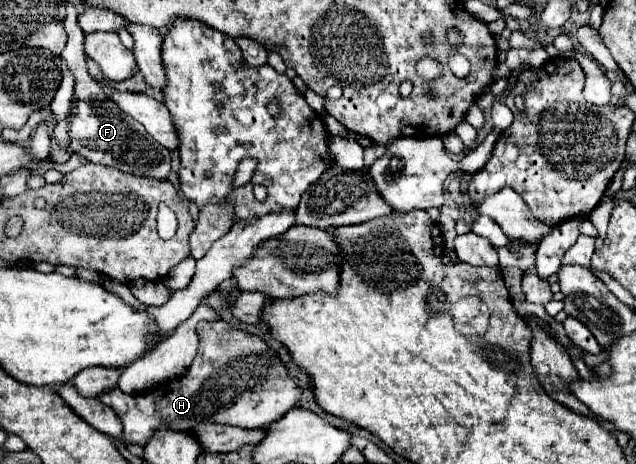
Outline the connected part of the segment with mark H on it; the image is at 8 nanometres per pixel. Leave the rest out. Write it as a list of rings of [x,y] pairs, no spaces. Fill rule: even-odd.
[[[223,320],[199,322],[197,334],[199,334],[199,350],[193,364],[185,372],[185,376],[167,380],[139,394],[125,394],[119,388],[113,388],[99,396],[99,400],[105,406],[113,408],[115,414],[121,418],[123,440],[127,444],[145,446],[147,440],[153,436],[153,432],[159,430],[163,424],[169,424],[171,428],[179,428],[179,430],[195,430],[201,418],[207,422],[219,422],[219,424],[231,424],[231,426],[243,426],[243,428],[269,426],[297,406],[303,394],[303,388],[295,382],[297,378],[289,374],[287,366],[279,360],[279,356],[271,350],[271,346],[263,338],[259,338],[257,334],[249,334],[245,330],[233,328],[229,322],[223,322]]]

